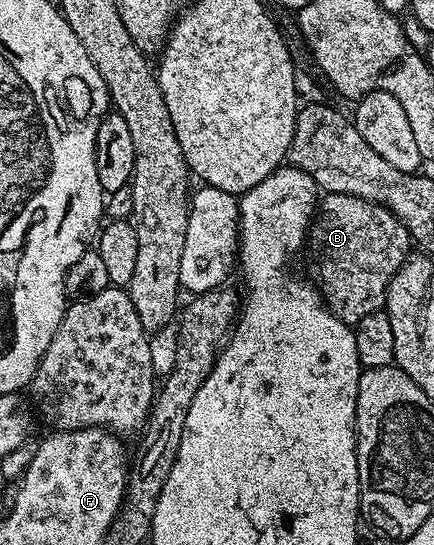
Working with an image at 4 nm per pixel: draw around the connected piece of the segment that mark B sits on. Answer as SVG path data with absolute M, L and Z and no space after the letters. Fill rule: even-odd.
M332 192L321 197L310 222L308 252L309 248L310 260L314 263L313 279L321 291L326 307L336 318L353 326L367 314L385 309L388 288L400 266L404 266L411 255L412 241L409 230L383 204L373 204L364 198Z

